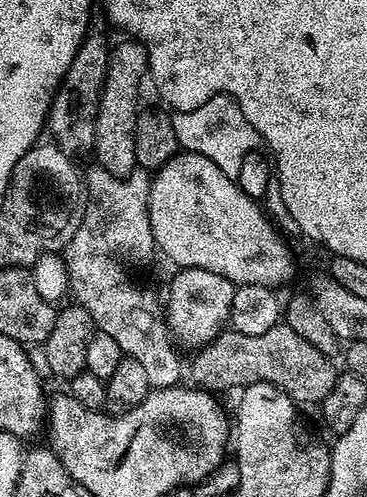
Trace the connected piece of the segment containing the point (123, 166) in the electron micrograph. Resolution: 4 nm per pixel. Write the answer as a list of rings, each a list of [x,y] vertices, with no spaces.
[[[126,38],[123,41],[118,45],[115,43],[109,49],[107,74],[100,94],[98,116],[95,118],[95,144],[92,149],[97,165],[115,178],[126,178],[137,169],[134,140],[140,114],[138,94],[142,80],[148,74],[148,50],[145,46],[136,39]]]

